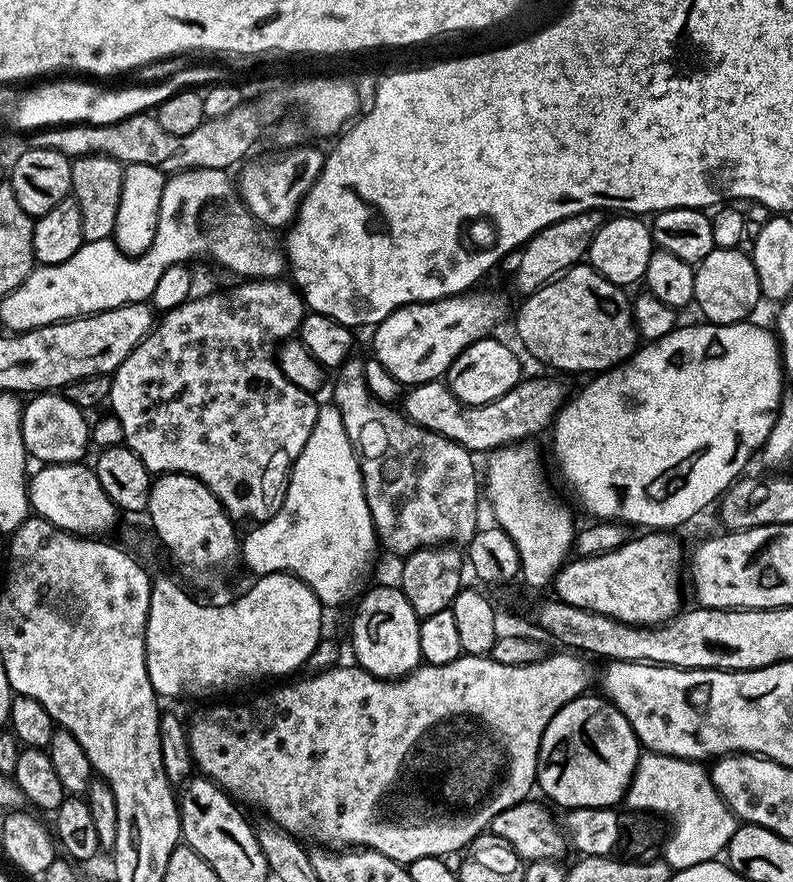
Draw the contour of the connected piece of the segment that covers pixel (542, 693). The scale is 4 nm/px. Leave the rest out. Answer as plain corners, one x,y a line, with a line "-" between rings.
556,650
553,656
552,653
545,655
543,660
535,660
532,664
502,666
502,662
494,662
491,655
462,654
454,662
445,664
421,663
410,675
398,680
380,680
359,666
327,668
325,672
309,675
309,680
293,679
291,682
281,683
284,684
281,688
276,688
249,704
220,704
217,708
206,709
186,728
192,763
199,771
201,768
204,771
201,773
220,785
229,796
261,808
272,819
269,821
275,827
285,828
289,835
301,841
313,840
316,846
323,846
328,850
369,848
378,854
386,854
386,858
397,860
405,866
427,856
448,858
451,857
451,852
456,852
459,848
467,849
479,832
487,833
492,819
502,814
502,810
510,810
510,806
525,803
531,797
528,795
532,788
534,792
537,787
538,750
550,718
554,718
554,714
558,714
558,710
562,710
566,702
589,691
588,668
584,665
584,660
583,655
571,650

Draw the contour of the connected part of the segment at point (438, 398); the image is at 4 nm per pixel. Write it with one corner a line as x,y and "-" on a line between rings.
521,378
513,388
506,390
506,394
502,394
502,398
494,398
494,402
474,406
454,398
454,394
448,389
447,383
443,379
438,379
409,387
403,393
402,411
408,419
414,421
418,426
422,426
434,434
442,434
442,438
450,438
450,442
458,442
458,446
462,446
467,452
491,454
497,448
506,448
517,442
536,438
532,436
538,435
544,427
545,431
555,421
556,415
560,413
560,409
564,407
565,403
564,388
556,380
528,380
528,378

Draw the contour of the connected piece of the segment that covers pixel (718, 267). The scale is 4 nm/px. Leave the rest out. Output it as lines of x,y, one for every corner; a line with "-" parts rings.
713,248
706,258
701,260
696,268
696,281
694,282
696,298
695,307
700,307
700,312
705,321
714,324
739,324
747,321
748,316
756,308
756,303
761,303
762,297
758,286
758,274
754,270
754,262
747,251
740,248

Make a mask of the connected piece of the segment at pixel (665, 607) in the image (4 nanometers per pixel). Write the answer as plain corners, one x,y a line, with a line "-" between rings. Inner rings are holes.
648,530
640,537
630,538
620,548
601,556
581,556
572,558
561,567
554,577
555,599
566,602
570,606
578,606
582,610
590,610
614,618
618,622
635,623
644,626
664,624
681,611
680,604
680,572
682,576
682,560
680,564
680,540
668,530
-
632,584
636,587
636,616
632,616

